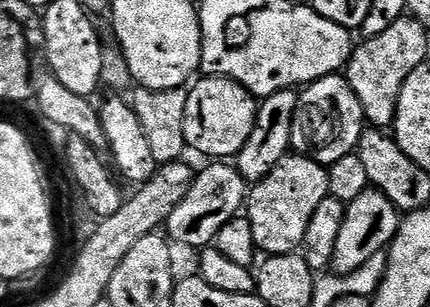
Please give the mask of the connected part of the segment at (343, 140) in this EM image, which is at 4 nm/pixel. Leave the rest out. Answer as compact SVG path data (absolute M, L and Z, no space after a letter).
M333 75L313 81L300 93L292 124L292 149L299 156L317 161L319 165L333 165L338 159L355 153L358 139L366 128L362 103L348 86L347 76Z

